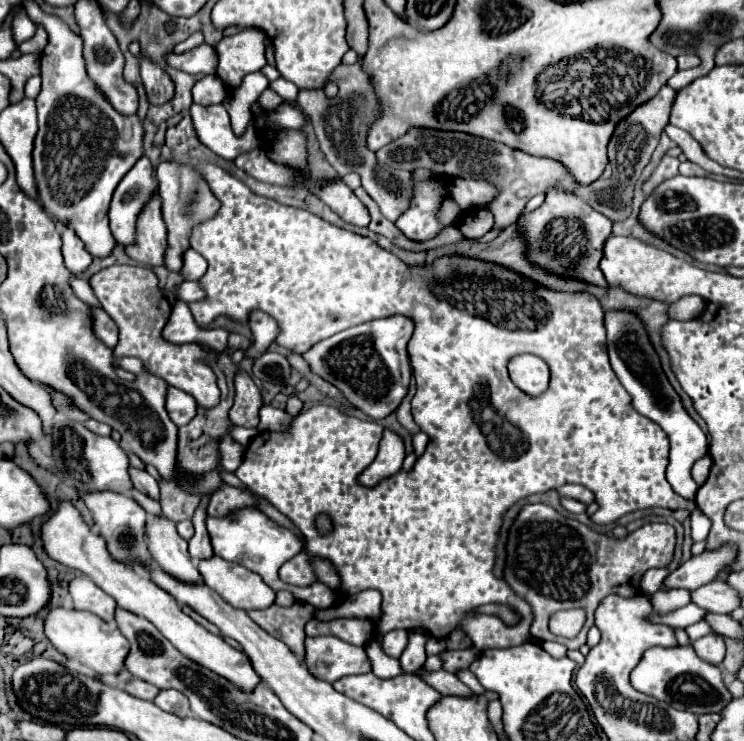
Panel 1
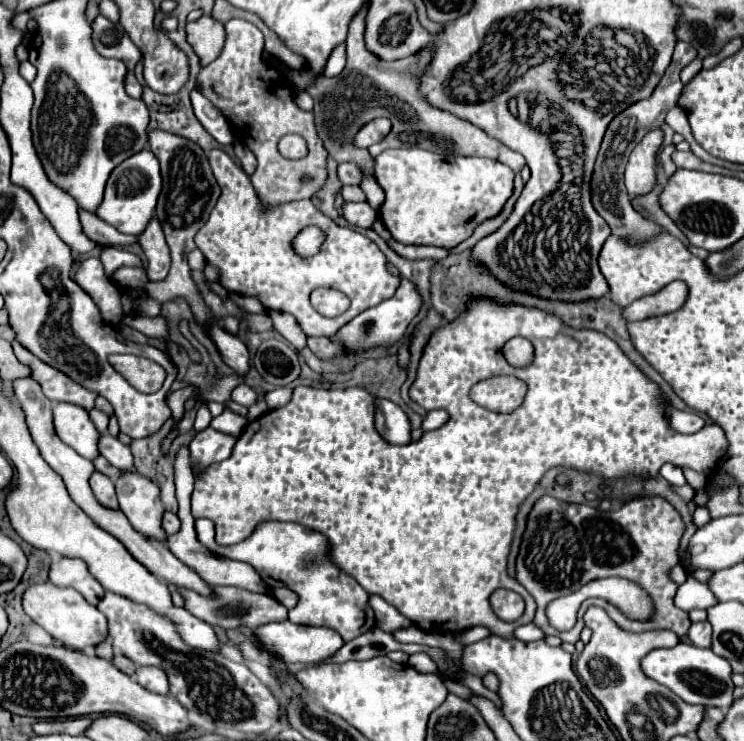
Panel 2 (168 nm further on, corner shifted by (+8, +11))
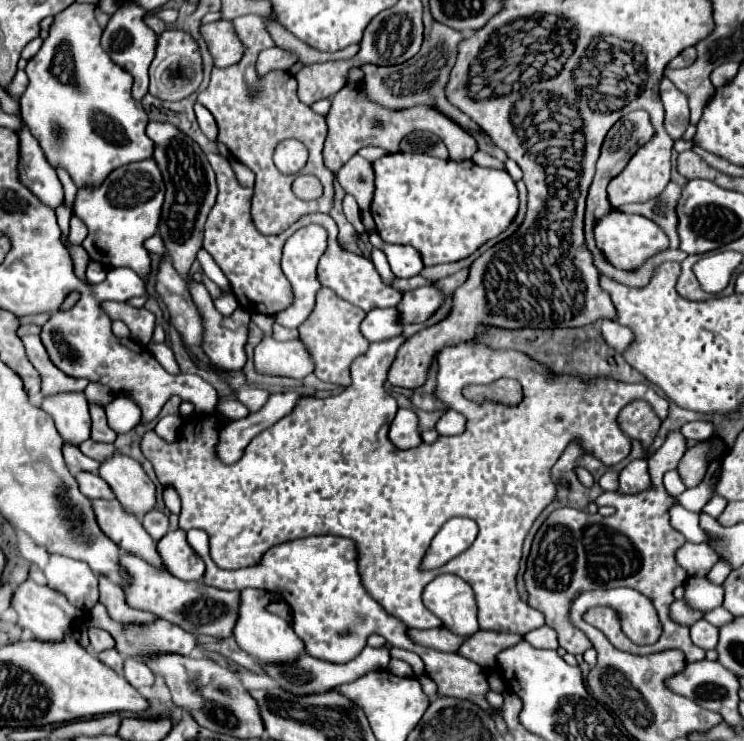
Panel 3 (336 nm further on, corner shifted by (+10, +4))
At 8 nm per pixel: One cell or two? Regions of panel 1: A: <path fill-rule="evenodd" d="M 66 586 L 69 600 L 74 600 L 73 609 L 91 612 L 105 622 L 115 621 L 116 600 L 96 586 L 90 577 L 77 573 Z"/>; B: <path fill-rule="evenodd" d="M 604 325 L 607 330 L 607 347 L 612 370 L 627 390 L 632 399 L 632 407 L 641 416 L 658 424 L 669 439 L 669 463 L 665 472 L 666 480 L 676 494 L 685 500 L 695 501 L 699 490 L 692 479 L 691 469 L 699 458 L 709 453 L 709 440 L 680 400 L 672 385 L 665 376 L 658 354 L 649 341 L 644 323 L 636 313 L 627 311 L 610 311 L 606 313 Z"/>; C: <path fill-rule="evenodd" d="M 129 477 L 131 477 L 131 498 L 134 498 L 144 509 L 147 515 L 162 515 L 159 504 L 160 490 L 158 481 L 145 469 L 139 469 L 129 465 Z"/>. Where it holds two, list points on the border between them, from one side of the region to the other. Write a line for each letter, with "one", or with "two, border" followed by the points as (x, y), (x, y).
A: one
B: one
C: two, border (132, 487), (145, 494), (157, 500)

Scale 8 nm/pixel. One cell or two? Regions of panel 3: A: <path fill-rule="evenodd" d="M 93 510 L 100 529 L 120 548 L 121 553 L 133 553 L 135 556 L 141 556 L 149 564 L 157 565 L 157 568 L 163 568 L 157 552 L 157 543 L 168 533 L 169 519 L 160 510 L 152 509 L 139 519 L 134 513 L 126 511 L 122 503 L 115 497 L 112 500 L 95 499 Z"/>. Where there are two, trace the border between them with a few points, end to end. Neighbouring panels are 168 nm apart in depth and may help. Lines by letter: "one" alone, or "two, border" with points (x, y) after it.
A: two, border (141, 519), (140, 521), (145, 531), (157, 542)

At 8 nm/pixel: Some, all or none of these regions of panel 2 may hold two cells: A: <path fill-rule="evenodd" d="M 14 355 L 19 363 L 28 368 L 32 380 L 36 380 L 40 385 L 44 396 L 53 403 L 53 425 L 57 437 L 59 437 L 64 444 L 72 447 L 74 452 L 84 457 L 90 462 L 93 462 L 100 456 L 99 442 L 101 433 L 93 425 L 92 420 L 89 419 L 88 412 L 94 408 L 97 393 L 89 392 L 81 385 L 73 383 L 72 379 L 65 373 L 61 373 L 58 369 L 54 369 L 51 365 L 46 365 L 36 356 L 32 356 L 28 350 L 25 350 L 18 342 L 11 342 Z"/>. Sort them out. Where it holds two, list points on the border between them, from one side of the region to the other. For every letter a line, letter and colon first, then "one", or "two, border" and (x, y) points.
A: two, border (53, 404), (61, 401), (78, 404), (87, 412)

